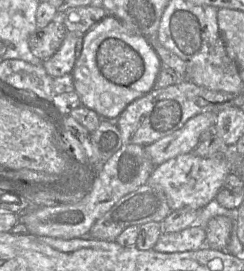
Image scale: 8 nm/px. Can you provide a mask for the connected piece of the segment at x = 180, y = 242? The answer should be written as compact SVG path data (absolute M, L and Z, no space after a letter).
M191 226L180 232L162 232L153 250L160 253L177 253L210 249L206 245L206 233L201 227Z

